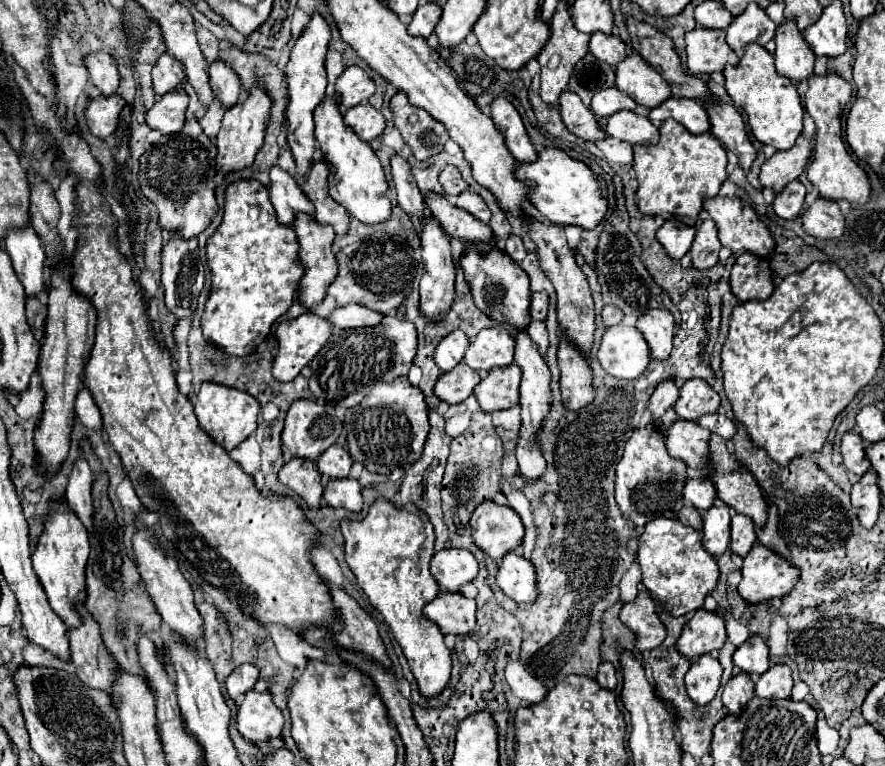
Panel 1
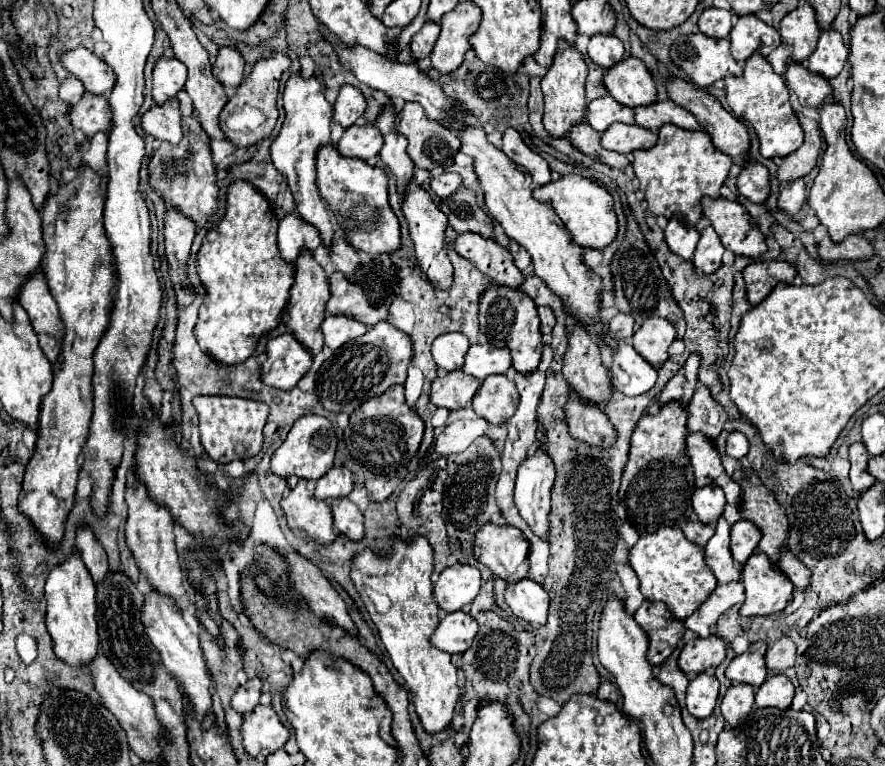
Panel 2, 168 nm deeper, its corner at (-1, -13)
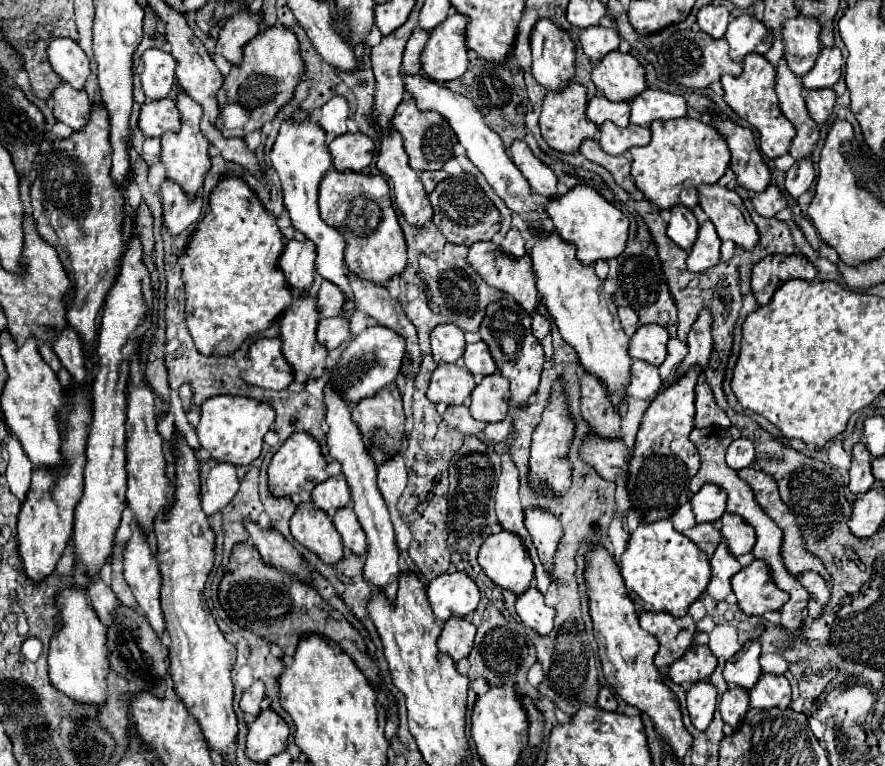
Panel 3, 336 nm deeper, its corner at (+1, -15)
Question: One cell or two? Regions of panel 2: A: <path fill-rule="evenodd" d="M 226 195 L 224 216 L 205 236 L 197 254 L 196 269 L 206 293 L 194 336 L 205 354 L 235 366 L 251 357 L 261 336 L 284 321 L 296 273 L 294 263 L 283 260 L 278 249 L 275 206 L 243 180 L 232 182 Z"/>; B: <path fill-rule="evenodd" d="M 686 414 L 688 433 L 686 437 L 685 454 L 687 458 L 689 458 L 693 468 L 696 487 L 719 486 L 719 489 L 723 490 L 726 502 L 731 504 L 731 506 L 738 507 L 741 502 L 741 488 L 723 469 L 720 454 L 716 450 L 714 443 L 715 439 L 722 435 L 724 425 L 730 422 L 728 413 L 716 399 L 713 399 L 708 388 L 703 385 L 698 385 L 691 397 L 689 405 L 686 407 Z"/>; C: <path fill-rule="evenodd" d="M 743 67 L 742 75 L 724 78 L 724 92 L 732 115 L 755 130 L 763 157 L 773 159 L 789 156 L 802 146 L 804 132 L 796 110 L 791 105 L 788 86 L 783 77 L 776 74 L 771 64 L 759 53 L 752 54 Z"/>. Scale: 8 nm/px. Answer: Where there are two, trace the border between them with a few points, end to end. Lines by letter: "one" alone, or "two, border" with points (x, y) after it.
A: one
B: two, border (688, 432), (700, 432), (713, 441)
C: one

